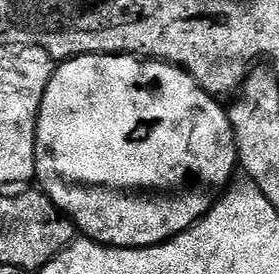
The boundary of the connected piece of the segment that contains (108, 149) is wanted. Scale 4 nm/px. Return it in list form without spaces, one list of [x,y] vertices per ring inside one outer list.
[[[119,54],[80,55],[77,59],[66,59],[54,70],[43,93],[41,112],[37,115],[36,182],[84,238],[104,243],[106,247],[157,247],[199,222],[222,198],[225,188],[234,178],[233,170],[238,170],[237,146],[229,124],[229,112],[217,103],[220,102],[208,95],[182,67],[173,63],[158,63],[135,55]]]

